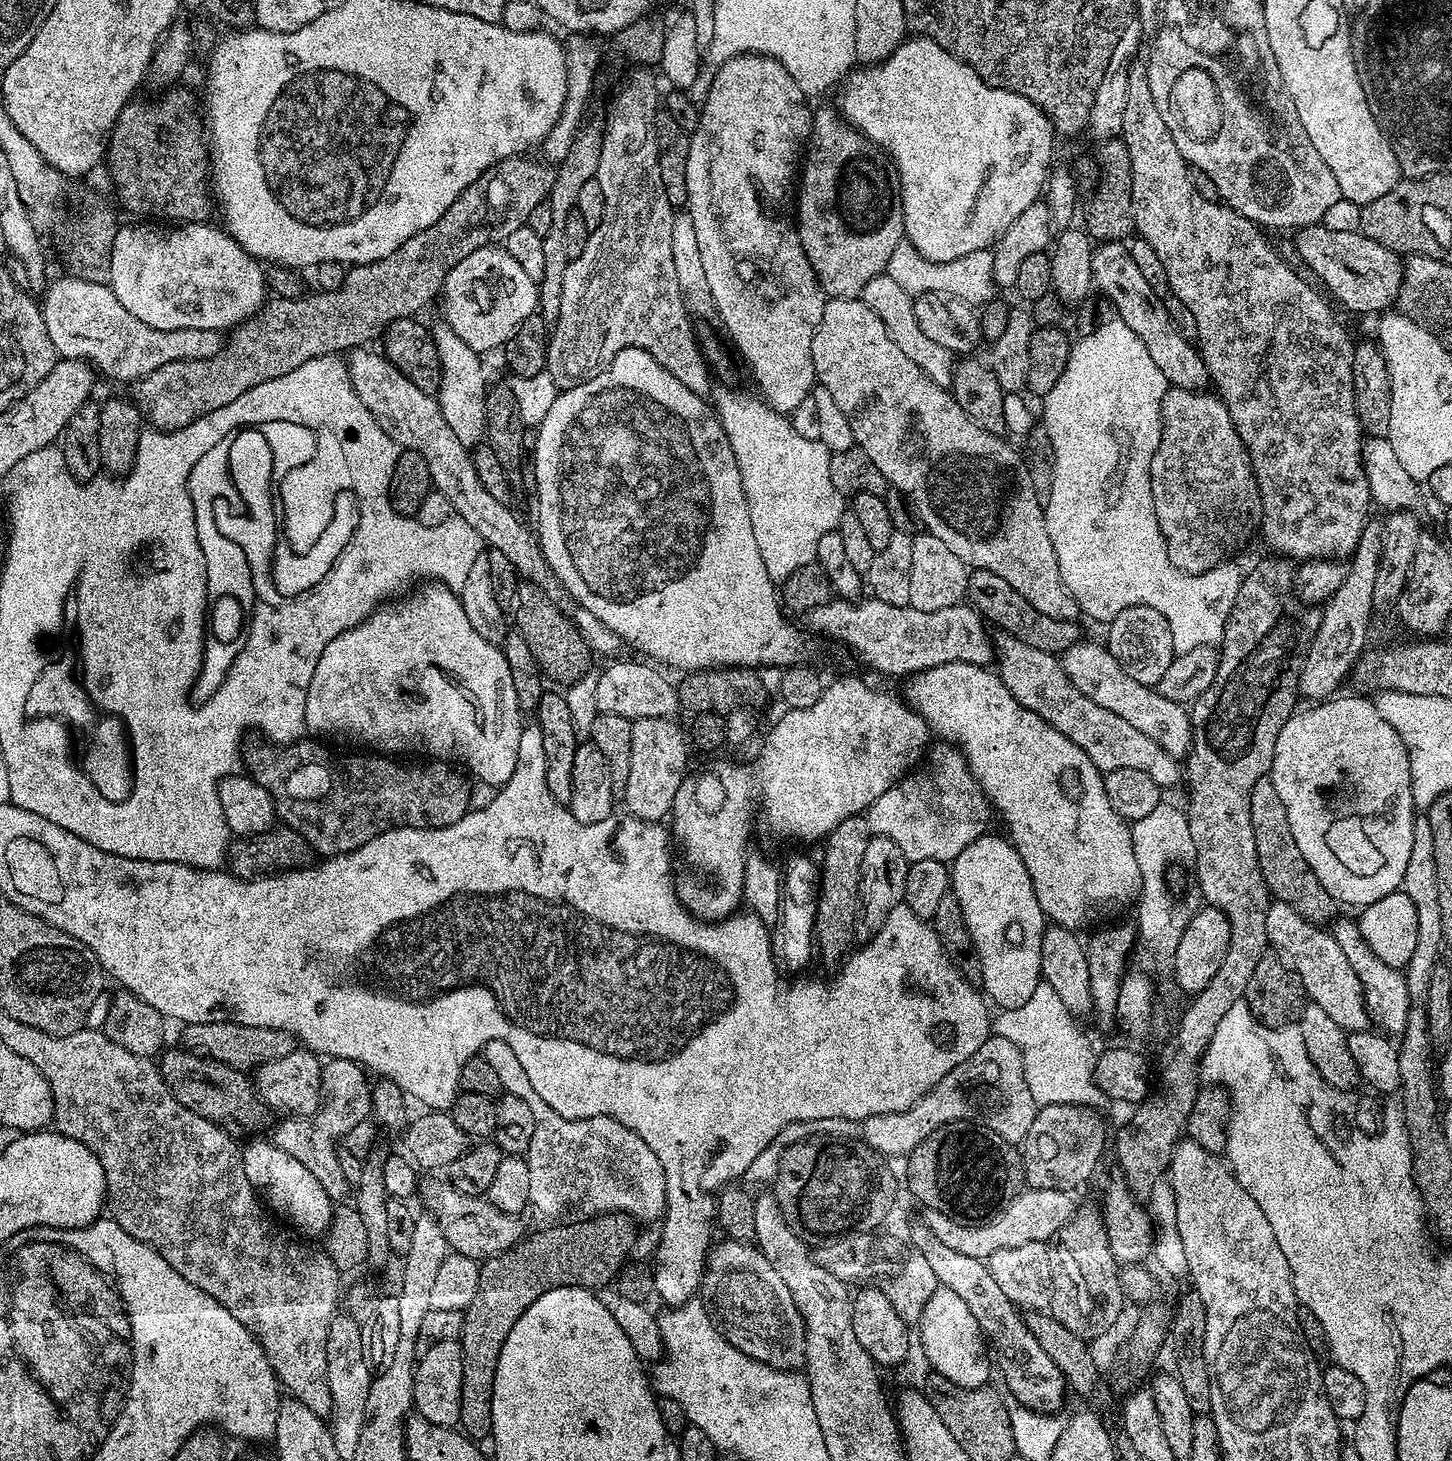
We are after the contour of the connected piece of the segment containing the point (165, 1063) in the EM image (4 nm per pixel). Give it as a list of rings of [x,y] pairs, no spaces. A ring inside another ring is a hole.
[[[183,1046],[165,1047],[158,1056],[158,1067],[170,1094],[186,1106],[186,1110],[194,1110],[202,1118],[214,1122],[233,1138],[251,1137],[270,1116],[269,1109],[264,1107],[256,1094],[253,1081],[248,1080],[243,1071],[232,1068],[217,1060],[205,1056],[196,1056]],[[252,1132],[252,1133],[251,1133]]]

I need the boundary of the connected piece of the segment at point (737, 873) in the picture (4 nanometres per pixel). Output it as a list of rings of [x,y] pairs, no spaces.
[[[716,764],[713,768],[694,772],[685,775],[682,786],[678,786],[678,794],[674,794],[670,813],[671,835],[678,845],[678,852],[684,855],[684,860],[688,863],[688,869],[681,876],[679,873],[674,883],[676,892],[680,896],[680,903],[697,920],[715,922],[728,919],[739,909],[736,907],[742,904],[745,857],[750,852],[748,834],[752,822],[752,792],[748,789],[748,780],[744,777],[743,770],[735,768],[732,764]]]

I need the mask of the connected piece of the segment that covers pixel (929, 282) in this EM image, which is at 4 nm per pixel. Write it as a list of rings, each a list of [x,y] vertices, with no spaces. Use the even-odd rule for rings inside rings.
[[[907,238],[900,240],[894,248],[886,269],[886,274],[913,296],[924,292],[948,293],[973,306],[982,306],[993,299],[996,287],[992,279],[994,273],[993,256],[989,249],[974,251],[952,262],[938,263],[926,259]]]

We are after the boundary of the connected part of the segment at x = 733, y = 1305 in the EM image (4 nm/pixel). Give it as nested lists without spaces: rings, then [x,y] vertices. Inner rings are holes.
[[[727,1238],[721,1241],[711,1253],[703,1287],[706,1292],[708,1288],[708,1296],[713,1304],[711,1307],[724,1335],[742,1354],[769,1364],[771,1368],[803,1369],[806,1364],[804,1319],[794,1302],[794,1294],[790,1294],[778,1270],[774,1270],[759,1248]]]

